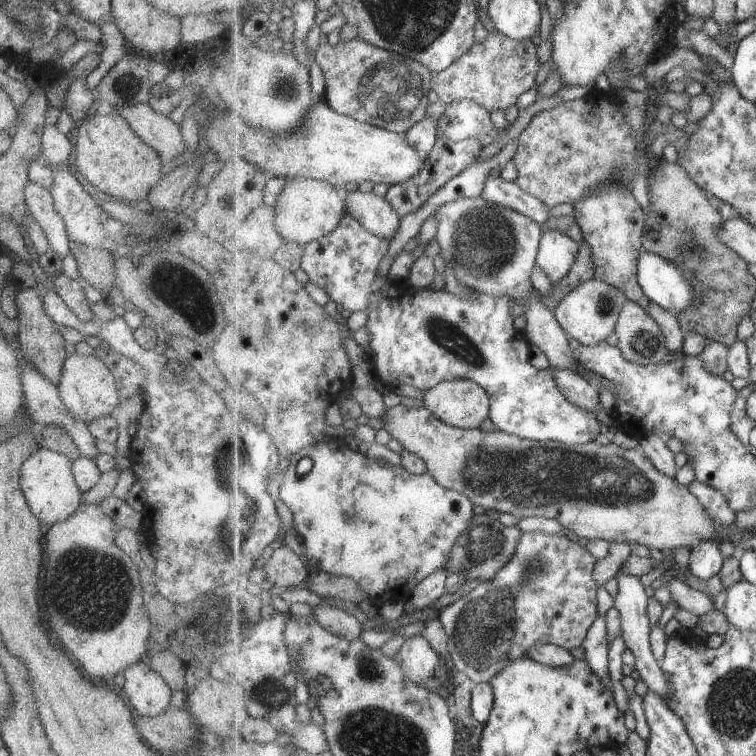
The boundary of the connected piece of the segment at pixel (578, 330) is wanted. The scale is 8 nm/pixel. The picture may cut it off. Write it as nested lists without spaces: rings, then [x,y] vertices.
[[[597,278],[585,282],[573,290],[556,309],[557,321],[565,333],[580,343],[580,346],[595,347],[616,332],[620,320],[619,314],[627,302],[626,295],[610,283],[600,282]]]

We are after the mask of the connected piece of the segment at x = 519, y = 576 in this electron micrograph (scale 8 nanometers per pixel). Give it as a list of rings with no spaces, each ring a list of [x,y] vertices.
[[[538,532],[524,533],[520,541],[515,557],[497,574],[496,578],[491,581],[483,581],[472,591],[465,594],[457,602],[452,603],[447,608],[441,609],[439,620],[442,623],[443,629],[448,636],[448,651],[452,659],[455,660],[457,668],[461,670],[462,676],[469,680],[479,683],[490,683],[493,681],[504,669],[507,669],[511,662],[515,662],[522,657],[527,656],[528,651],[531,651],[536,645],[551,644],[557,647],[565,648],[566,650],[573,650],[573,648],[582,647],[586,642],[591,626],[594,626],[595,620],[599,617],[599,602],[597,602],[597,588],[598,584],[594,578],[594,571],[596,568],[595,558],[592,552],[587,548],[579,546],[575,542],[571,542],[566,537],[549,537]]]

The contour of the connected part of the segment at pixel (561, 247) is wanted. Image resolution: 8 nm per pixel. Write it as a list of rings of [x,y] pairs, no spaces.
[[[547,230],[547,232],[542,235],[536,265],[547,274],[551,282],[559,283],[571,273],[579,252],[580,244],[577,244],[573,238],[569,238],[567,234],[563,234],[563,232],[559,232],[559,230]]]

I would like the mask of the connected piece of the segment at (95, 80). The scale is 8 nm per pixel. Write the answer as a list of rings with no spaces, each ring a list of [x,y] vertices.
[[[112,20],[102,23],[98,28],[102,35],[102,42],[105,43],[105,48],[100,54],[101,60],[98,66],[84,78],[84,86],[92,93],[103,76],[127,53],[128,49],[123,36]]]

